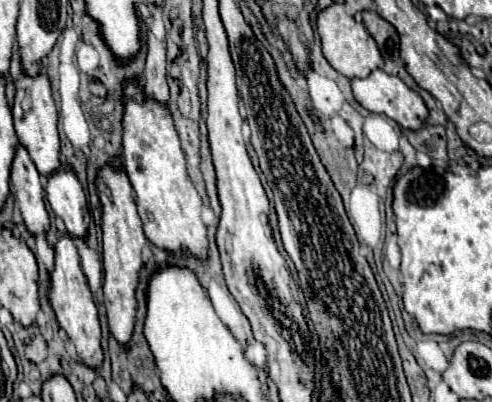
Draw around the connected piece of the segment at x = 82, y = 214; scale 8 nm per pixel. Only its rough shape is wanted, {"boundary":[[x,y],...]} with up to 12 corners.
{"boundary":[[69,164],[49,174],[45,192],[71,236],[85,236],[91,216]]}

